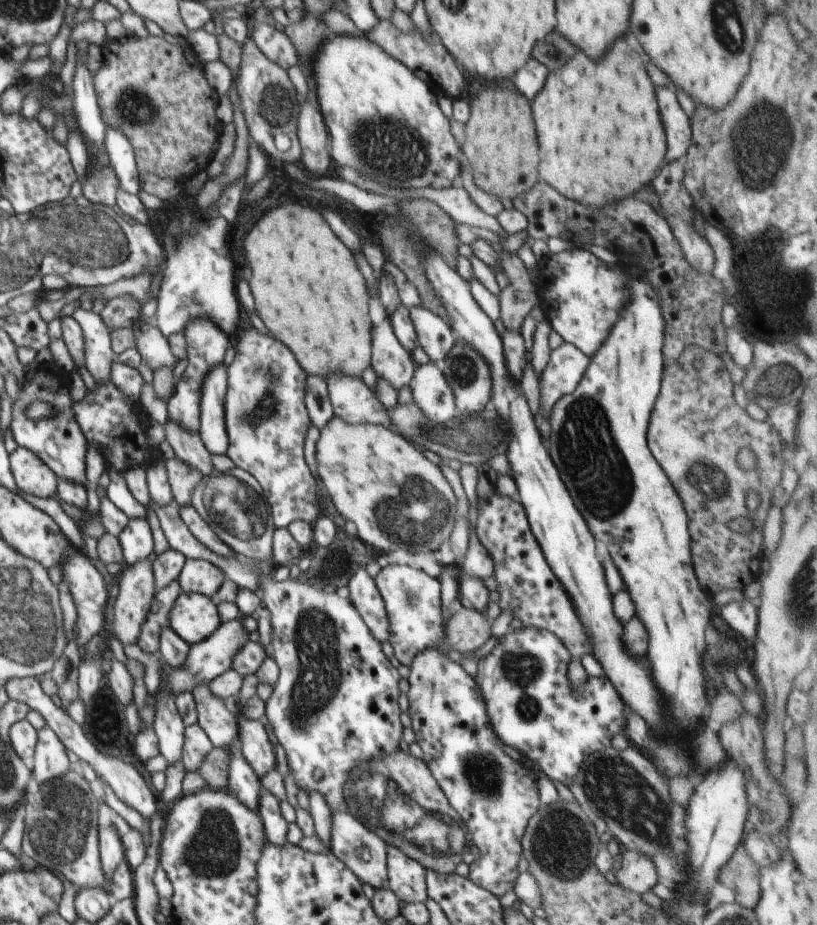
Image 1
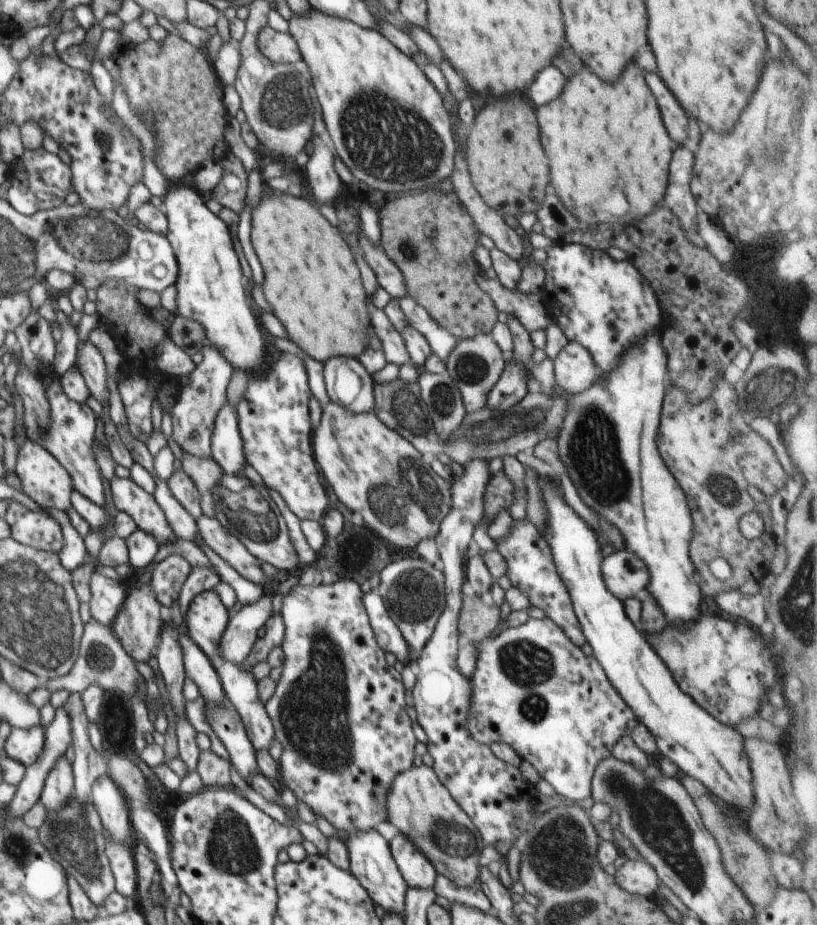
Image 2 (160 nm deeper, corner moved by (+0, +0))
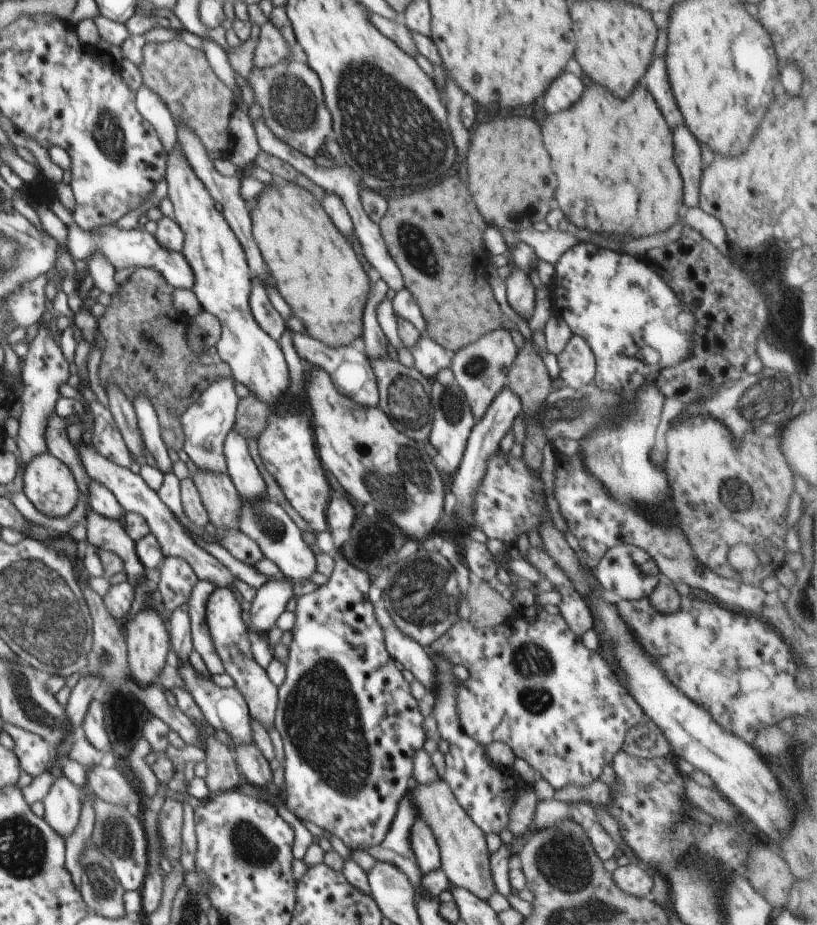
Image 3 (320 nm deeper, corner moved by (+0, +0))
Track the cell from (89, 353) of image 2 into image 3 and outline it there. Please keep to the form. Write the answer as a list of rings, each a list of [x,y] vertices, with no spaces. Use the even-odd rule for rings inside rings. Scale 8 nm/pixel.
[[[109,386],[104,390],[106,390],[110,401],[110,412],[118,425],[128,450],[142,462],[145,444],[131,400],[127,399],[117,386]]]

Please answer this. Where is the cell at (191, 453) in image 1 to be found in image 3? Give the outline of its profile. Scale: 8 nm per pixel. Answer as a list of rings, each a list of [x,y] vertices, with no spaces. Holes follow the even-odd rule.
[[[199,469],[192,477],[209,514],[209,522],[221,529],[238,529],[242,498],[228,474]]]

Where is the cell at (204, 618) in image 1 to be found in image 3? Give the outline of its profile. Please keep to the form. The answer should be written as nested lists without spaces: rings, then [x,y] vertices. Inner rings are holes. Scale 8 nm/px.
[[[216,587],[207,602],[207,625],[226,673],[234,679],[235,687],[246,699],[251,718],[259,720],[269,730],[271,726],[274,726],[279,687],[270,680],[266,669],[258,665],[250,651],[253,638],[249,638],[247,626],[242,619],[242,611],[239,595],[234,589]]]

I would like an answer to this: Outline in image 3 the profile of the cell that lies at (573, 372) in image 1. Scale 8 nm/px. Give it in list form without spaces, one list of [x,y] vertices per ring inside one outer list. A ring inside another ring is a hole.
[[[572,335],[564,350],[557,356],[559,378],[568,387],[578,388],[594,382],[595,356],[585,338]]]

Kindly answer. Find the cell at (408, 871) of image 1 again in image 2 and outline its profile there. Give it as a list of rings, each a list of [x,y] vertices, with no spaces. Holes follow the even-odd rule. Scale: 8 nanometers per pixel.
[[[384,822],[382,831],[388,837],[392,856],[409,888],[433,888],[439,874],[429,858],[390,822]]]

